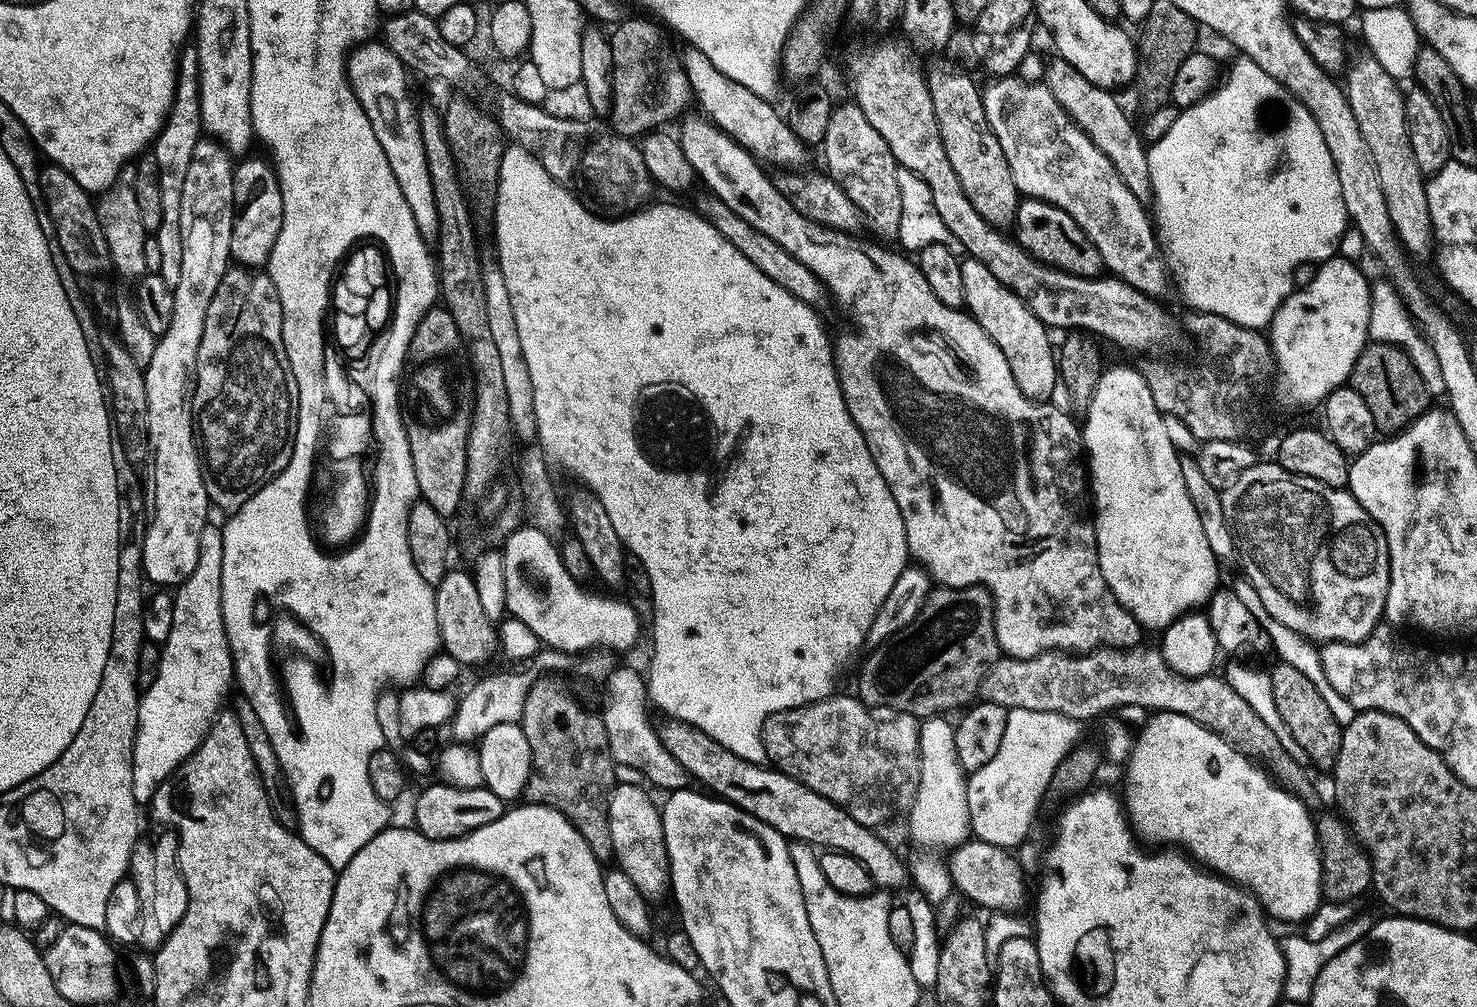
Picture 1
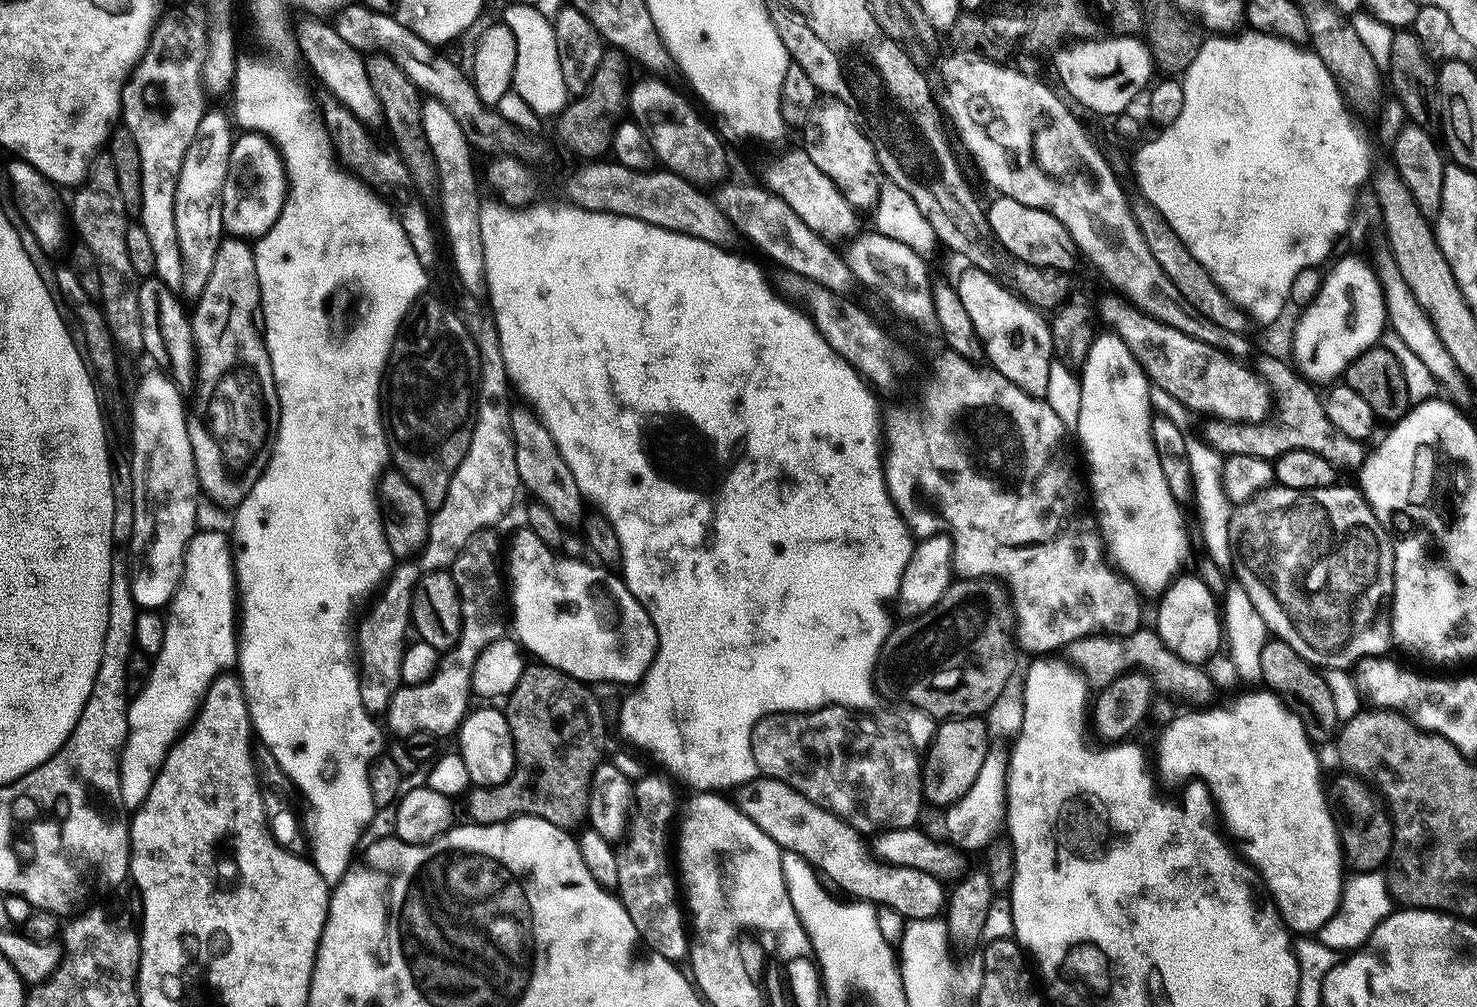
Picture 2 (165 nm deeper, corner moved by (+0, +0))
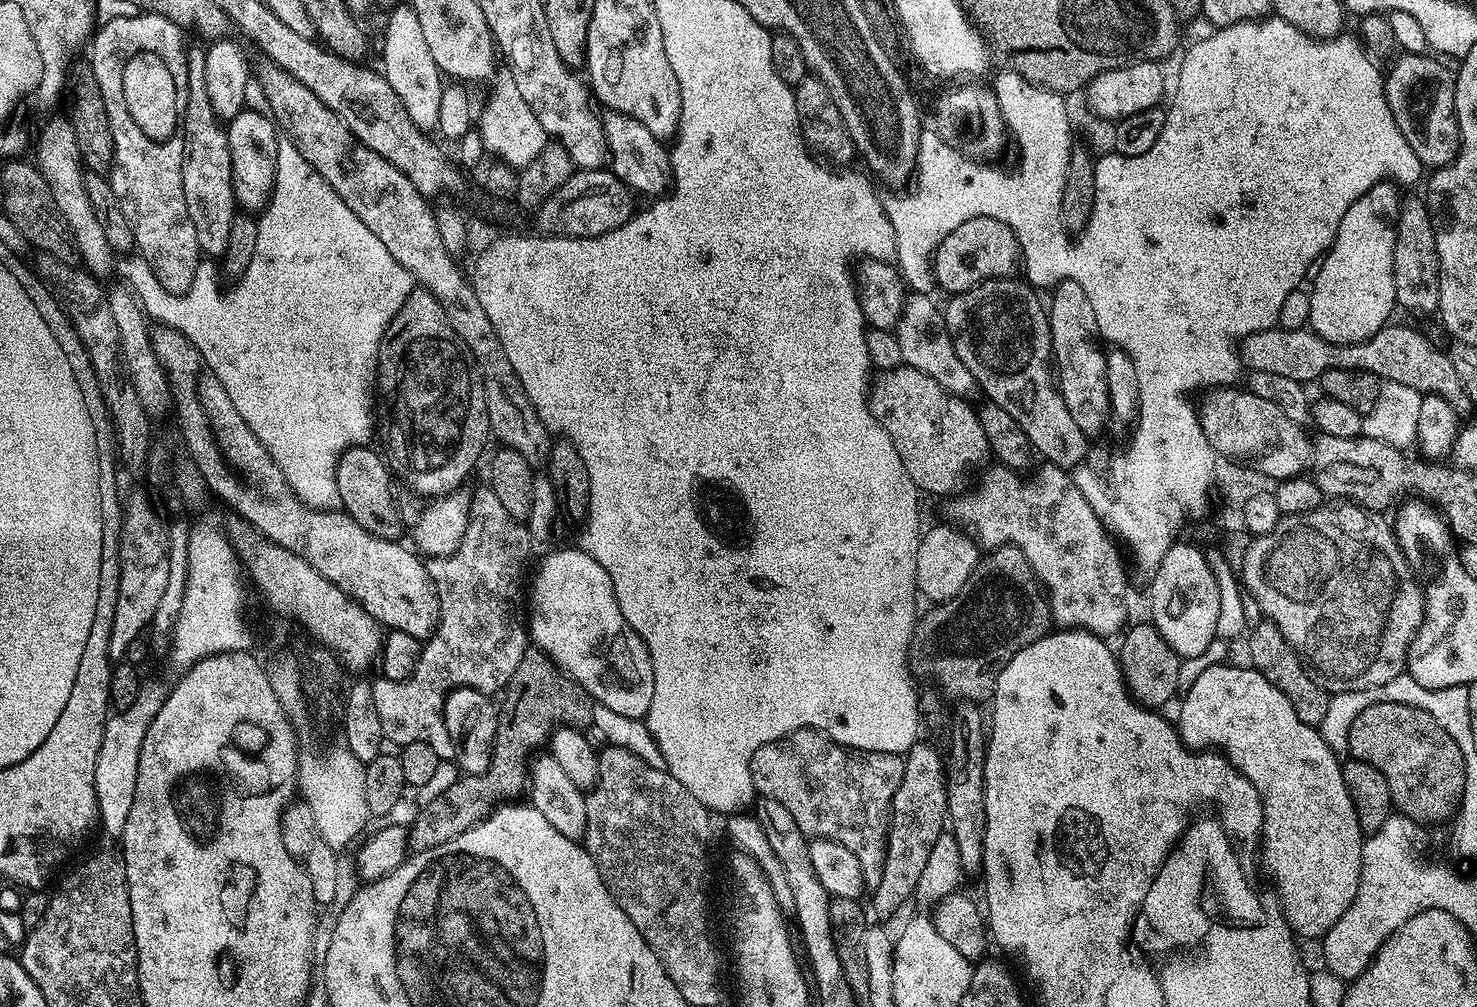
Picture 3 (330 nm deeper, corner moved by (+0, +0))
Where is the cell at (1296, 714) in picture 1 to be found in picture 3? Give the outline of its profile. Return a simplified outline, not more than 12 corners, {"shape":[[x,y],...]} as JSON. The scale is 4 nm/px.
{"shape":[[1264,618],[1247,633],[1251,667],[1302,722],[1326,718],[1329,693]]}

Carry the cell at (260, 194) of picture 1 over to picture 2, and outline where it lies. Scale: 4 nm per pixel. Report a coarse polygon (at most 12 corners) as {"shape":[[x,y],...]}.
{"shape":[[233,139],[222,186],[225,233],[264,236],[287,196],[279,147]]}

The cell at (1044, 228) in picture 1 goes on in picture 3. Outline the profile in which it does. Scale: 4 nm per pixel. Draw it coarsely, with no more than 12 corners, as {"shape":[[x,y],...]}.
{"shape":[[970,218],[938,246],[948,294],[1013,275],[1021,250],[998,218]]}

